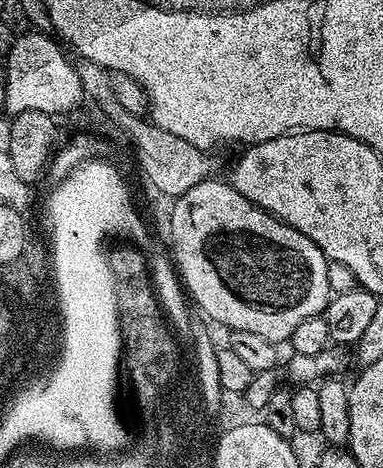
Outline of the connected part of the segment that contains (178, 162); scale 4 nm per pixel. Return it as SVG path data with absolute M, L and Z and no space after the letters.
M78 57L74 61L77 76L81 81L84 97L95 104L96 108L105 116L115 139L125 146L131 146L135 158L149 180L150 184L165 196L177 198L201 181L212 177L215 162L204 149L193 146L183 138L170 134L167 130L161 130L154 121L146 117L138 118L129 112L128 108L115 97L112 73L93 62L92 59Z

